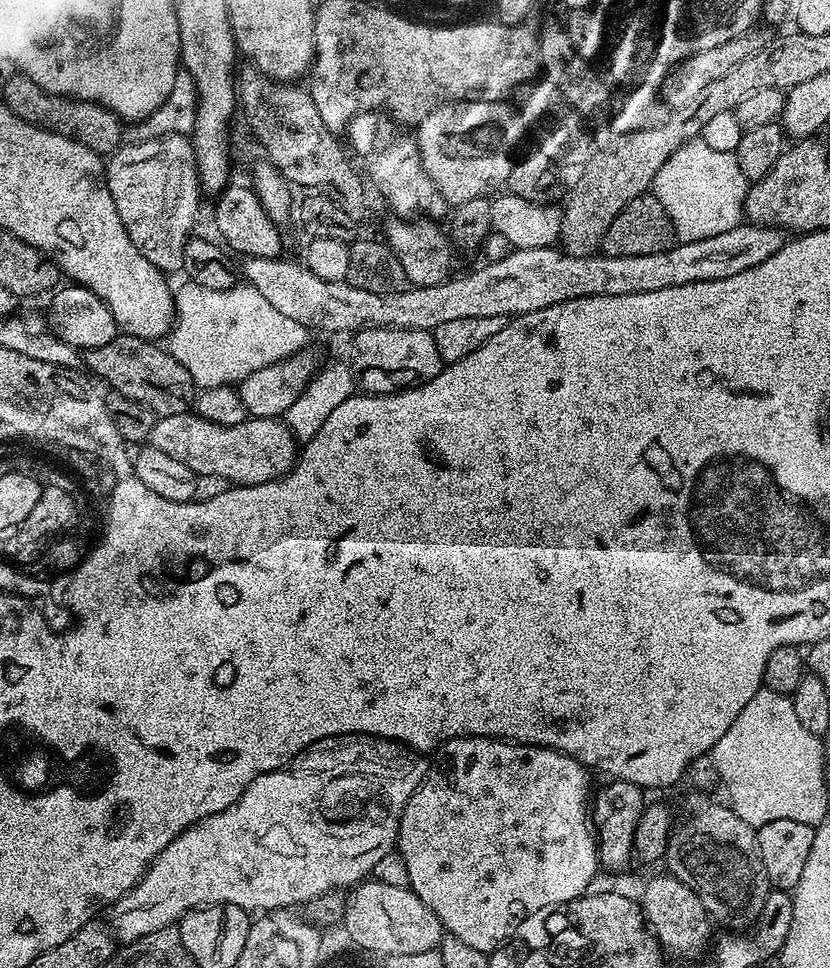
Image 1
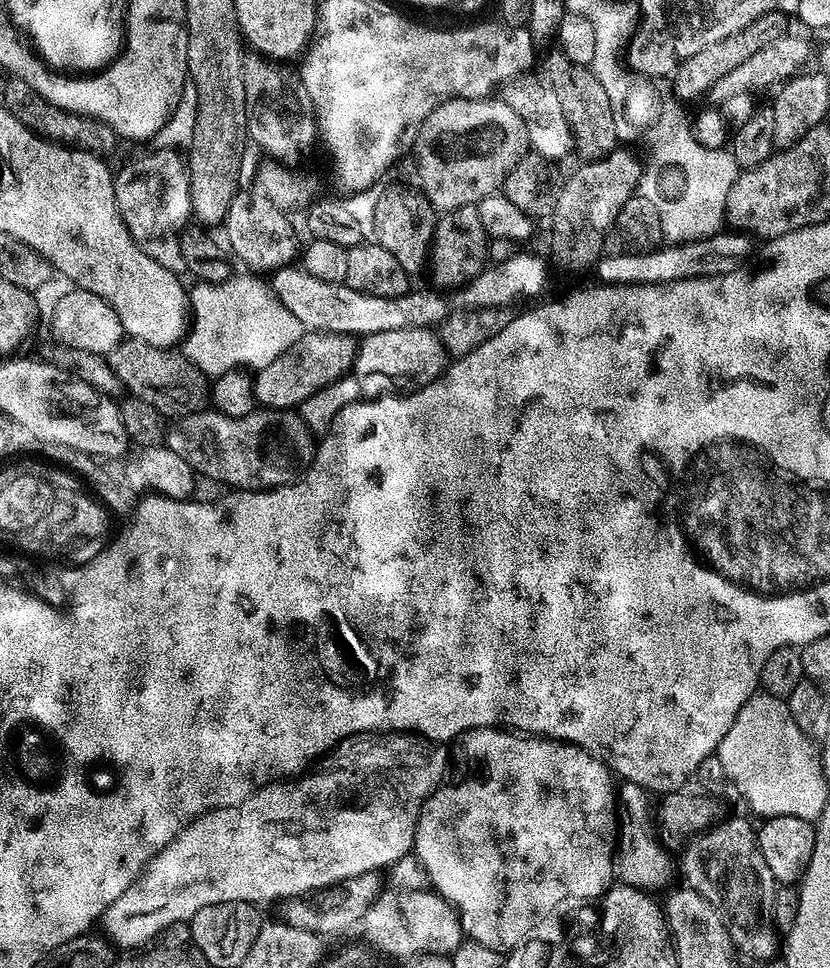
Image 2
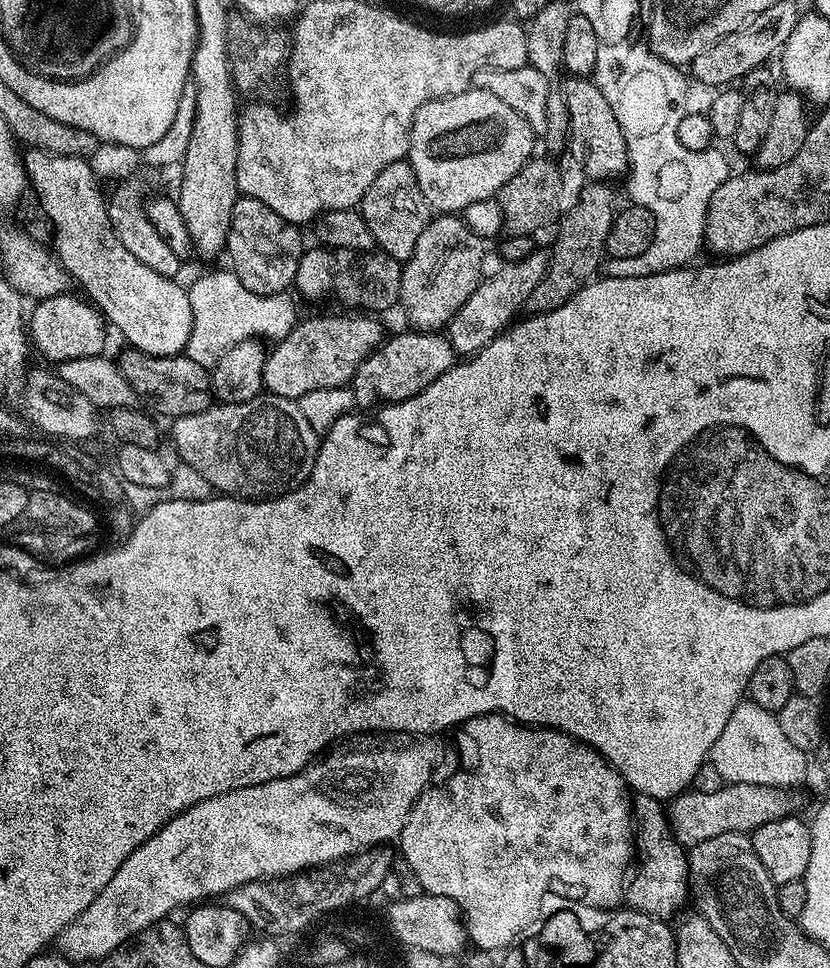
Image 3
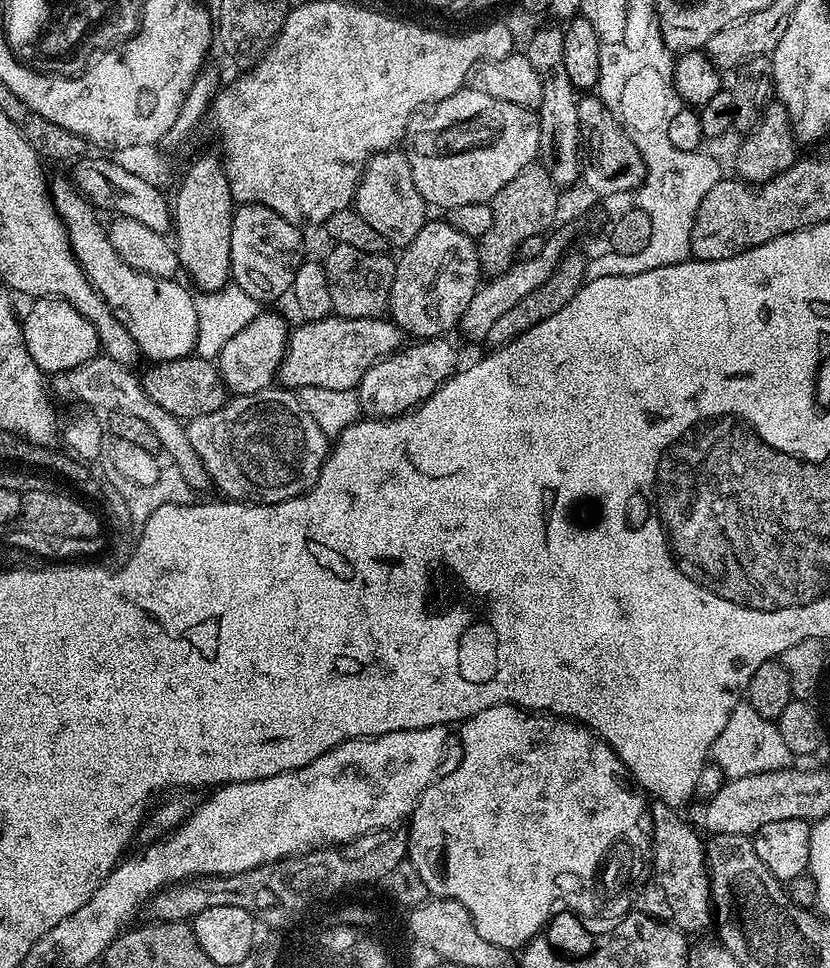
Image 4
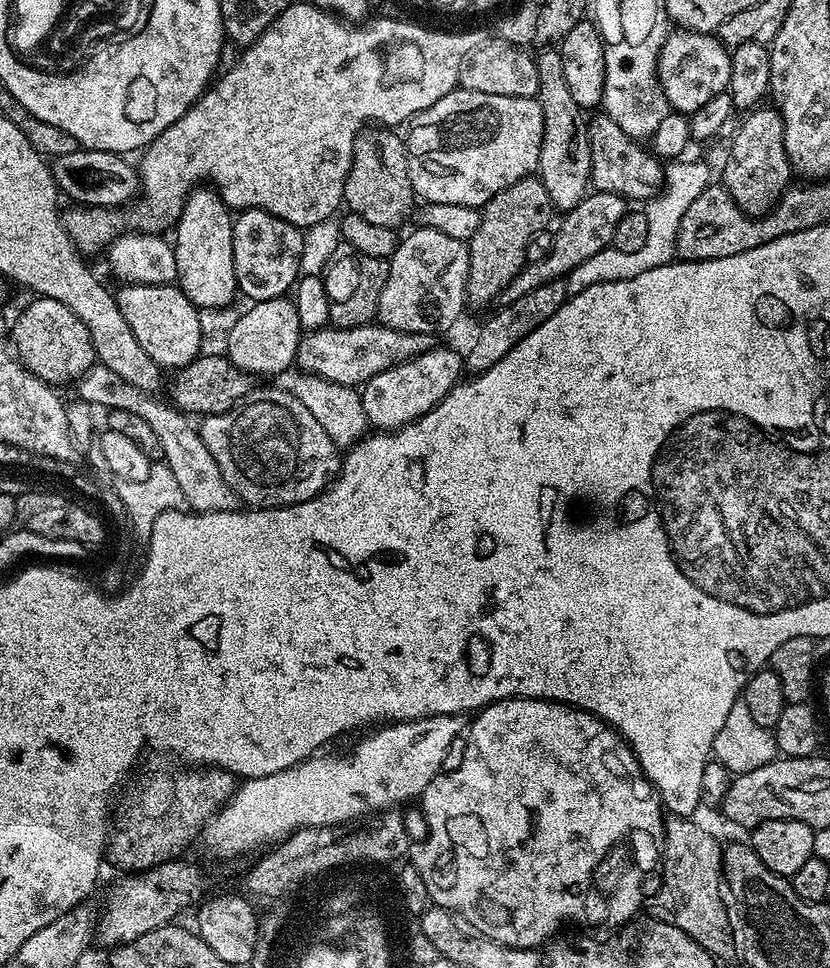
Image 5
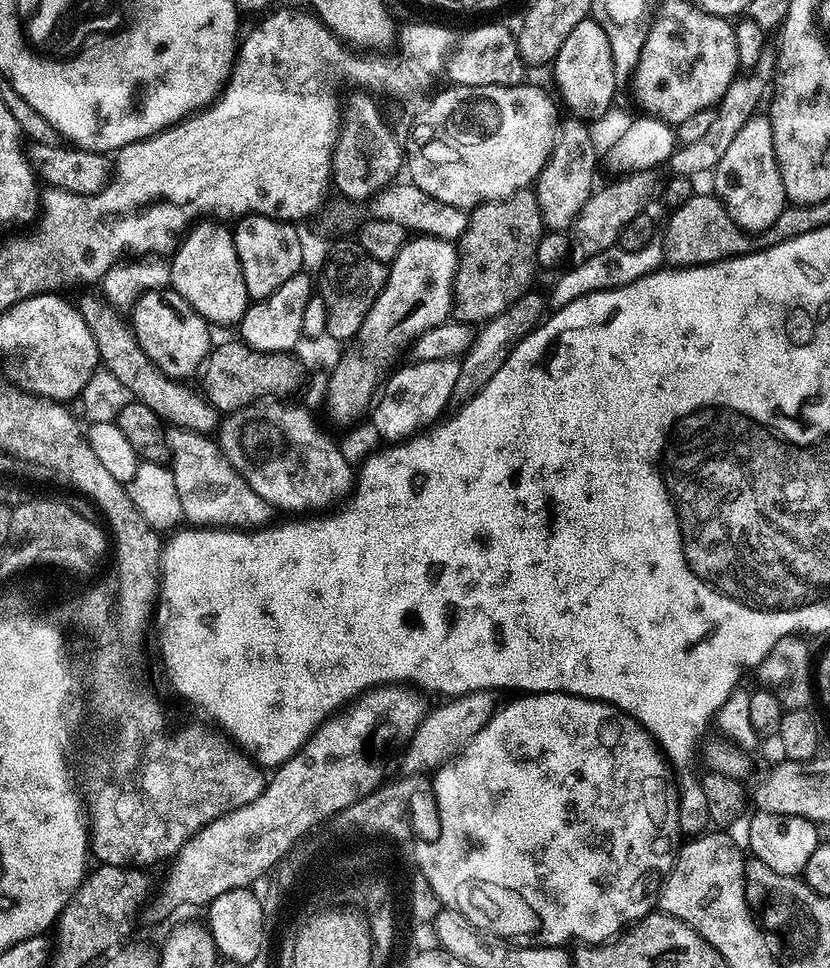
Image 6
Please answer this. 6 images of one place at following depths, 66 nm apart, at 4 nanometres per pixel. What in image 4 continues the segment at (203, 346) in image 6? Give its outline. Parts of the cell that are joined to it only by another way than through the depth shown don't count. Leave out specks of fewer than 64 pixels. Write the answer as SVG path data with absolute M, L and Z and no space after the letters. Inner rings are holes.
M53 179L50 191L52 205L68 232L68 245L72 248L74 258L94 286L94 290L102 294L114 318L118 318L118 322L126 326L130 338L134 338L141 353L152 362L177 360L193 355L198 334L193 293L188 293L179 284L179 279L163 280L122 262L114 246L110 246L107 227L103 223L100 225L100 220L96 217L99 216L97 209L92 207L92 203L83 194L76 191L71 179Z

